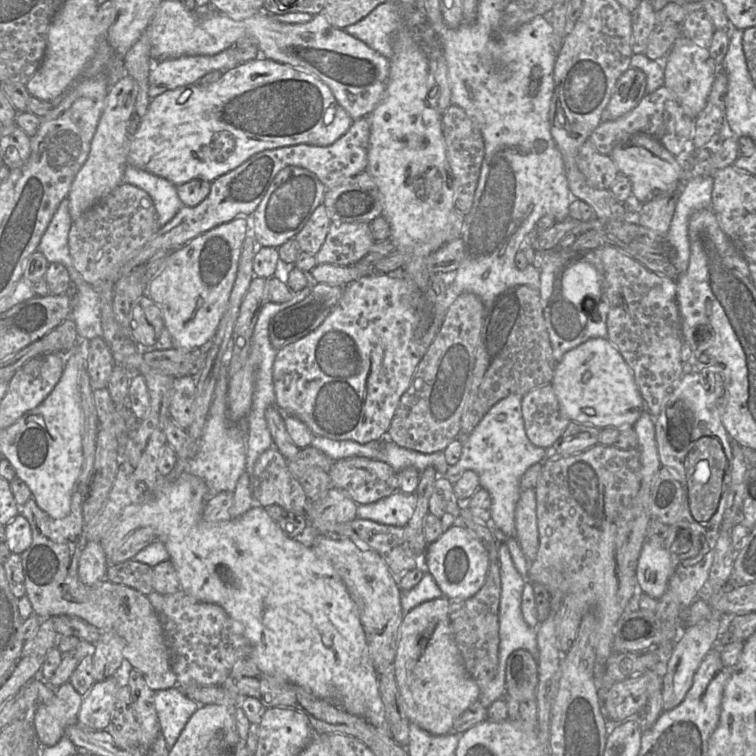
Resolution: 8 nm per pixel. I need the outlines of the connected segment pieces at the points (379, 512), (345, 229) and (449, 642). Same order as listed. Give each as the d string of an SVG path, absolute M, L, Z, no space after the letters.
M397 490L374 503L358 504L357 517L379 524L403 527L411 519L416 504L416 493L406 494Z
M332 222L320 250L315 255L318 264L350 266L370 252L375 243L370 223Z
M440 597L404 615L394 659L394 675L411 723L436 736L453 731L454 722L475 701L480 688L465 668L449 618L451 600Z

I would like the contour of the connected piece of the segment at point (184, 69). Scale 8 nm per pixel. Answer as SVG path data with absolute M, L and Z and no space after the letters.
M234 46L212 56L181 56L152 63L148 95L153 99L167 90L194 84L211 71L223 73L239 64Z

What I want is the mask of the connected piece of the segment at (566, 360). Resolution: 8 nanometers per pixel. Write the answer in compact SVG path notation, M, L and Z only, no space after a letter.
M592 338L566 352L557 362L551 382L555 395L569 420L597 428L634 426L646 409L633 374L618 349L606 338Z

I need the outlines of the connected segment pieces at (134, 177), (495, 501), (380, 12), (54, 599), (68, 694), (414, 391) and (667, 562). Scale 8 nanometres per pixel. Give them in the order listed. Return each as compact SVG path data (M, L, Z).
M127 166L122 183L132 184L150 195L157 211L160 228L184 206L172 182L134 166Z
M511 394L497 402L482 418L475 429L462 438L462 454L457 464L449 465L445 475L452 484L457 482L467 470L473 470L479 476L480 488L486 489L491 496L491 531L499 543L506 543L509 537L516 538L515 508L521 495L520 479L526 470L536 463L542 463L546 459L546 449L537 447L528 439L522 415L523 396Z
M385 2L374 8L363 19L343 30L390 60L395 36L406 25L402 4Z
M75 489L70 512L61 519L50 517L32 497L20 506L19 514L29 521L32 531L32 542L20 556L26 595L34 614L39 618L74 616L92 624L101 632L115 631L125 640L124 658L143 675L150 689L158 691L177 686L160 616L148 597L134 588L108 579L92 586L85 585L79 579L79 559L88 542L82 514L83 501L83 494Z
M68 681L54 691L53 698L37 705L33 724L43 746L53 746L65 735L66 728L77 723L83 697Z
M463 292L448 307L444 321L418 364L409 388L400 398L398 408L387 431L387 438L400 447L420 453L443 452L461 434L461 418L467 404L476 351L485 318L485 306L478 296Z
M645 541L636 568L641 590L658 600L669 588L671 573L671 558L665 546Z

